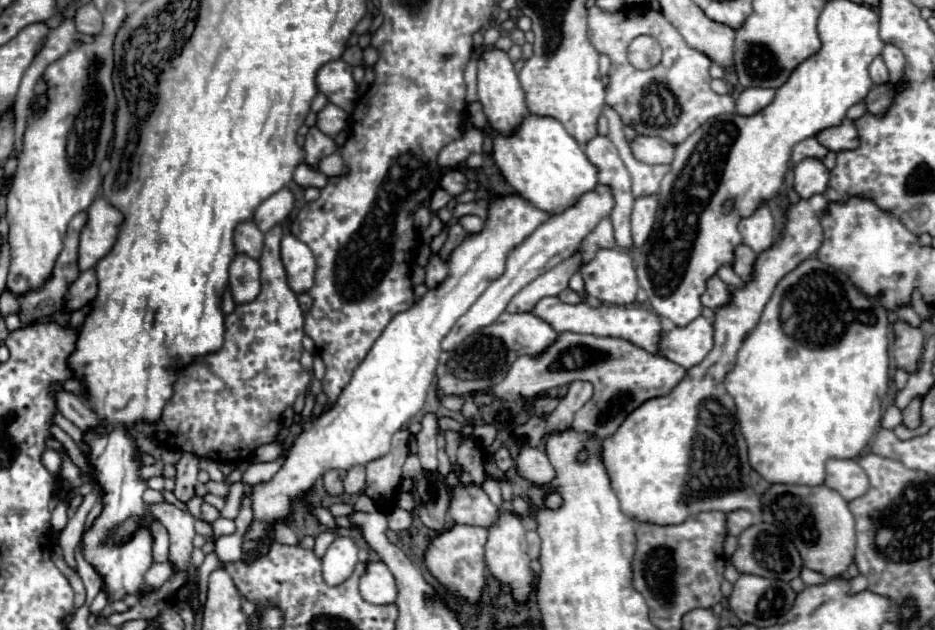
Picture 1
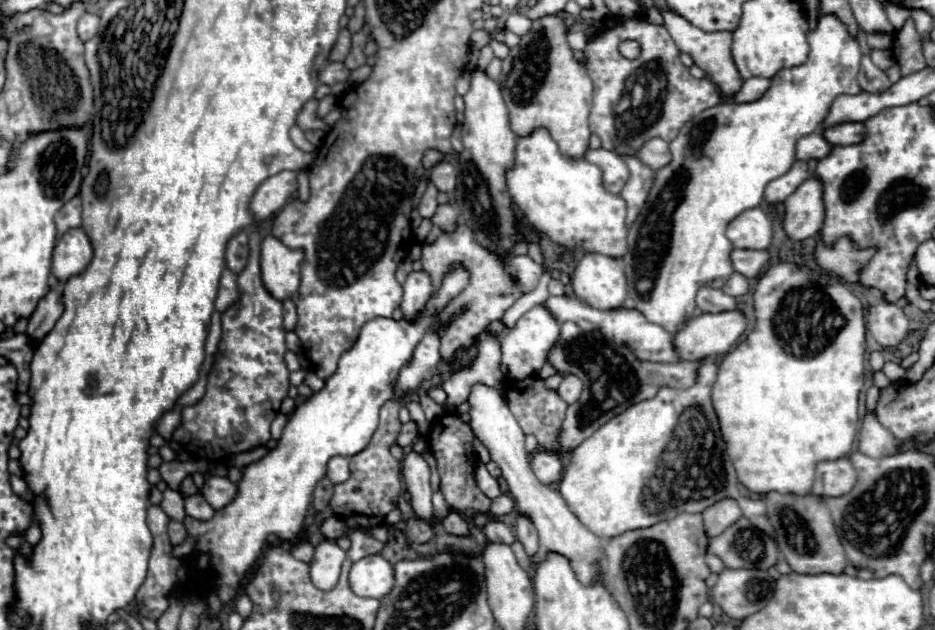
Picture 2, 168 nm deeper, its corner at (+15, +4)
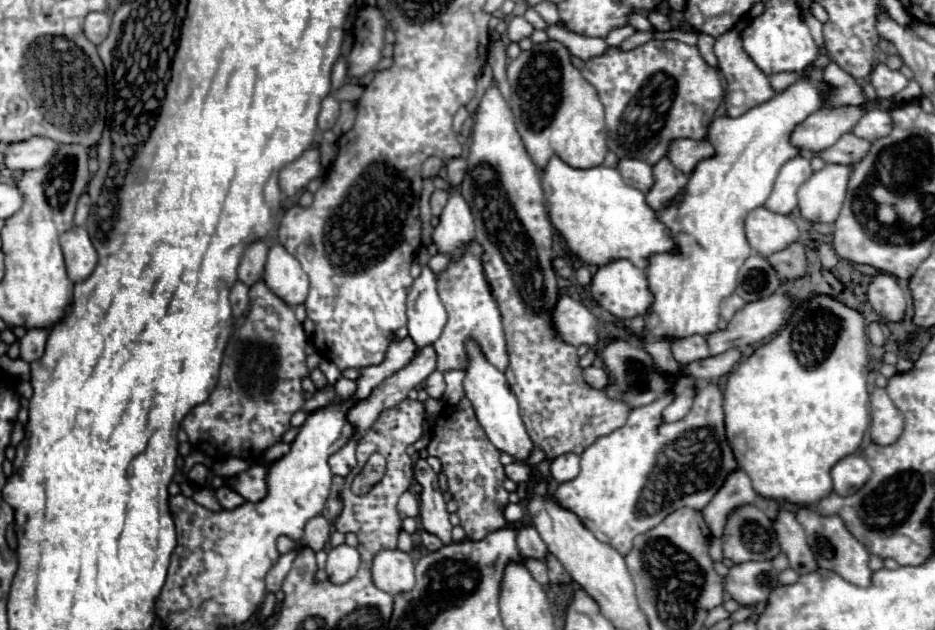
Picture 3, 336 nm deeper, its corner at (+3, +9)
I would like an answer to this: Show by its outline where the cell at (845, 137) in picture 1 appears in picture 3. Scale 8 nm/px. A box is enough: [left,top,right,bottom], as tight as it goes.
[852,109,892,141]

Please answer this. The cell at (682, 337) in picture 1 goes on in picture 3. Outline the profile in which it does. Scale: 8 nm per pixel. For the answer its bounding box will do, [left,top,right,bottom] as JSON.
[706,293,790,355]

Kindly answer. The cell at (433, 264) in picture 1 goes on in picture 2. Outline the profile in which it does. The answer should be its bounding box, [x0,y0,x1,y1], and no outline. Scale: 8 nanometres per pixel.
[400,270,432,322]

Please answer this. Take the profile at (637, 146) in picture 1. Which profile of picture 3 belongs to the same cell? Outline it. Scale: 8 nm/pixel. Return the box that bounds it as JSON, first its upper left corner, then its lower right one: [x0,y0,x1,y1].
[668,139,712,175]

